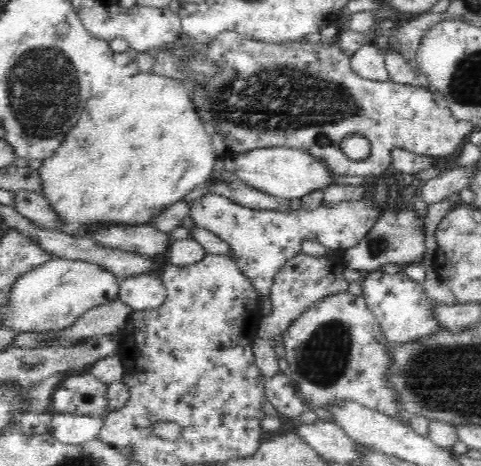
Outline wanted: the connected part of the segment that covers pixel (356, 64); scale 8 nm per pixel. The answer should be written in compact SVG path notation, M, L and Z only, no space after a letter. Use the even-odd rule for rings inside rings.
M369 43L351 56L352 70L366 80L388 82L389 72L385 67L385 51Z

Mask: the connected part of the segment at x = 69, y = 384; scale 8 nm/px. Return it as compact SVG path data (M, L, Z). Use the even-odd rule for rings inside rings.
M91 372L69 373L53 390L50 412L76 415L76 419L82 419L84 412L102 412L106 391L107 384Z

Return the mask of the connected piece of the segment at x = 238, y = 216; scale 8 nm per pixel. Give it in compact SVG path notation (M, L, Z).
M206 194L191 202L190 215L196 227L224 240L231 247L231 257L238 269L249 279L260 297L269 296L282 266L302 254L304 240L319 242L332 251L342 251L357 246L370 230L374 229L382 212L380 206L369 199L347 200L331 205L320 205L314 210L292 209L286 211L254 210L240 206L225 196Z

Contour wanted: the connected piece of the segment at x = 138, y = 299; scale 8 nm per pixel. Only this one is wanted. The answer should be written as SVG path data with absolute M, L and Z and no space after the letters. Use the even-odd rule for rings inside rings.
M142 273L121 278L117 298L132 311L149 311L162 306L167 291L158 274Z

